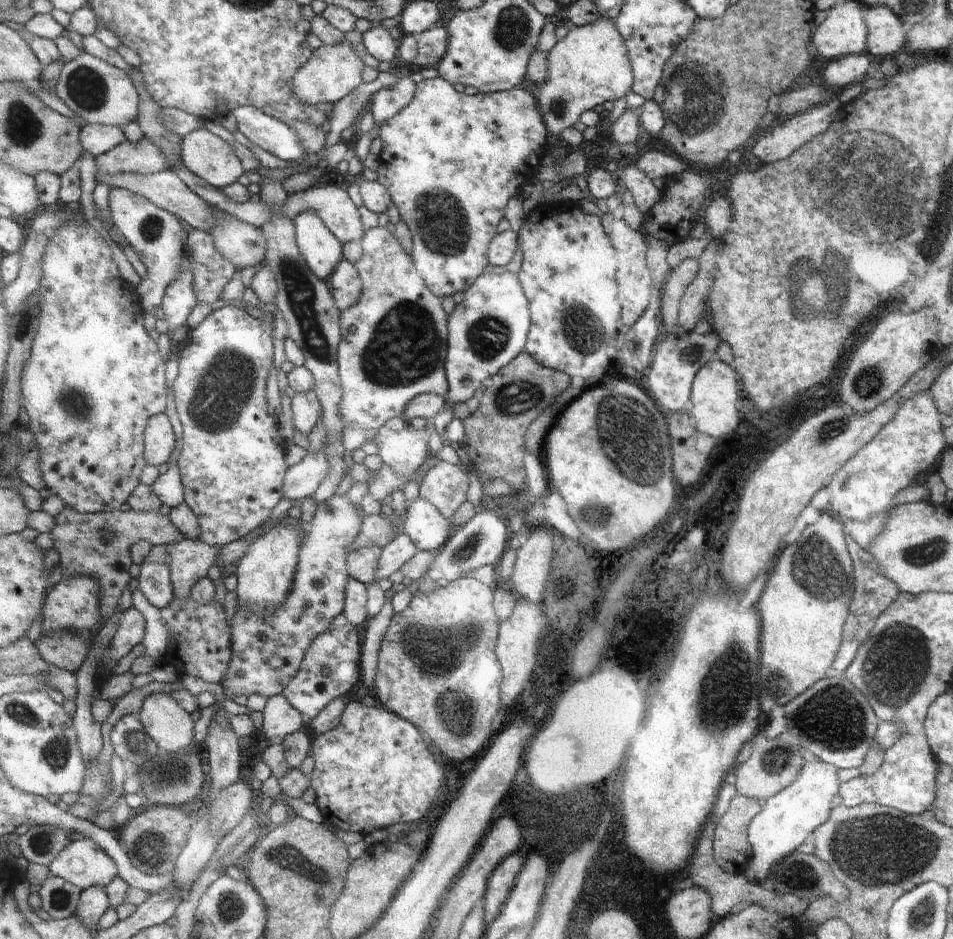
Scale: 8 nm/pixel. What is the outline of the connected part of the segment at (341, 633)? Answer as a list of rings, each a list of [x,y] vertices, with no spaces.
[[[341,614],[335,618],[330,631],[320,634],[313,641],[303,659],[302,668],[282,692],[305,718],[317,718],[331,701],[351,694],[351,690],[355,690],[355,686],[363,682],[363,639],[363,634],[359,634],[359,626]]]

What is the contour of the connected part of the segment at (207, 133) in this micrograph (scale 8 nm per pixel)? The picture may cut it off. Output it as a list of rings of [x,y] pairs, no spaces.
[[[212,125],[194,129],[188,135],[182,137],[181,157],[185,166],[191,172],[194,172],[199,178],[207,180],[209,184],[218,189],[237,183],[237,180],[247,171],[242,159],[236,154],[235,148],[229,145],[222,132]]]

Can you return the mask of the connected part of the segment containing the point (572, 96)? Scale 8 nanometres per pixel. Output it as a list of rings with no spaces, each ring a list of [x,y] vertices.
[[[597,18],[585,26],[572,26],[566,37],[549,51],[549,76],[536,95],[551,143],[561,143],[561,133],[581,120],[581,114],[607,100],[615,102],[633,92],[634,71],[629,48],[611,18]]]

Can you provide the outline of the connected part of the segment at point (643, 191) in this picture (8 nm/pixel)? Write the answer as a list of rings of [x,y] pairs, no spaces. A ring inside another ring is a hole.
[[[636,163],[630,164],[623,169],[623,175],[619,180],[635,196],[635,202],[639,210],[644,214],[647,214],[662,196],[661,189],[653,184],[651,178]]]

